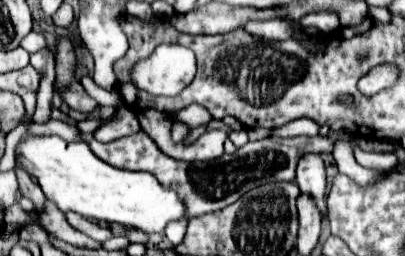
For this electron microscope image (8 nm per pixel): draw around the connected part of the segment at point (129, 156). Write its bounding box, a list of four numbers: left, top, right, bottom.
[84,130,336,218]

